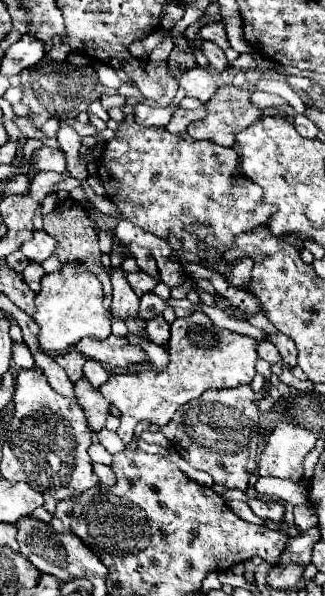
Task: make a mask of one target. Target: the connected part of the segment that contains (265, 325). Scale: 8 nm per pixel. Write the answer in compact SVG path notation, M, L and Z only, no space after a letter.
M256 314L256 316L248 316L248 322L252 324L252 326L256 326L256 328L260 328L260 330L264 330L266 334L276 334L278 332L278 328L266 318L266 316L262 316L262 314Z

